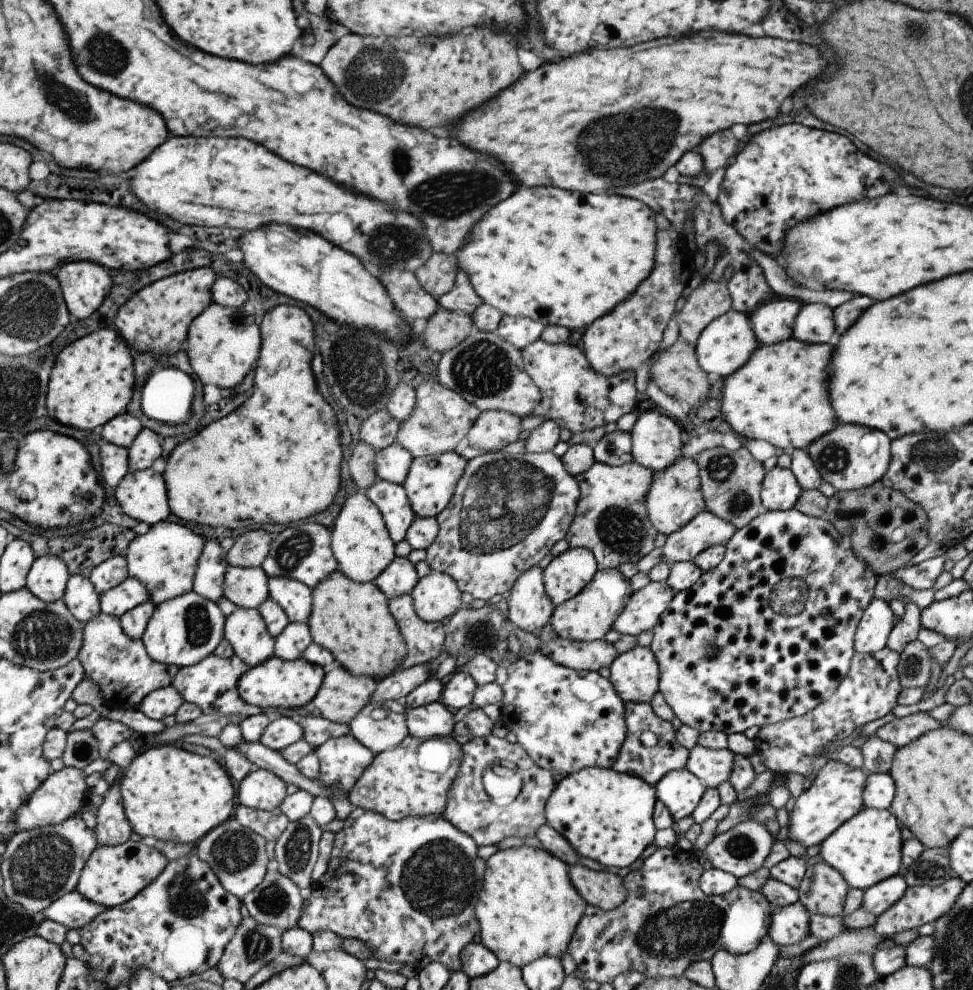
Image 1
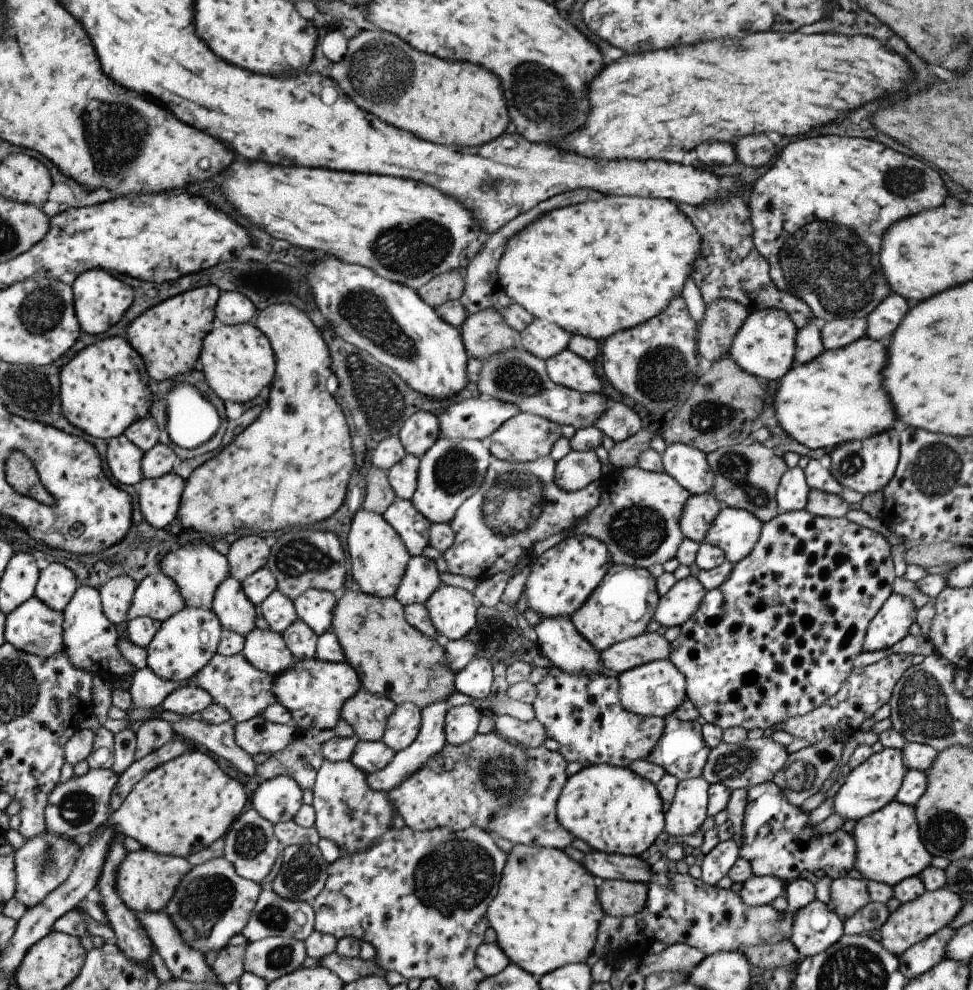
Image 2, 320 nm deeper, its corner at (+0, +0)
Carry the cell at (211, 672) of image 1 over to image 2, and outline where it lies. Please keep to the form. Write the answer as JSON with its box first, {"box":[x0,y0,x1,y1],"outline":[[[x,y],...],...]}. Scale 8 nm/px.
{"box":[194,653,276,723],"outline":[[[215,653],[194,676],[199,688],[212,696],[212,702],[227,709],[233,723],[261,717],[267,706],[276,702],[272,693],[274,676],[253,668],[241,653],[230,657]]]}

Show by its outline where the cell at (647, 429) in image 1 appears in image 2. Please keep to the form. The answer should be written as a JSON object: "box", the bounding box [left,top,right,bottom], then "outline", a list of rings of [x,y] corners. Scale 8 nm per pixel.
{"box":[661,445,713,495],"outline":[[[666,445],[661,455],[665,471],[681,488],[691,495],[711,494],[713,471],[706,461],[706,454],[689,445]]]}

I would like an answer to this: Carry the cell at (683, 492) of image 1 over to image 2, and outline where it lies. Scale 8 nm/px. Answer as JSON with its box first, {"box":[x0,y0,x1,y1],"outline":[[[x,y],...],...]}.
{"box":[679,494,720,543],"outline":[[[690,494],[679,519],[679,528],[684,538],[701,543],[720,510],[719,502],[713,494]]]}

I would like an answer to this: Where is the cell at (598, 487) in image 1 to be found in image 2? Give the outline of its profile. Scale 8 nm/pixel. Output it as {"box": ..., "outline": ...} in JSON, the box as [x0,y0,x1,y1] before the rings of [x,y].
{"box":[569,467,690,569],"outline":[[[639,467],[613,469],[599,478],[601,496],[599,504],[591,509],[581,524],[569,528],[569,535],[585,535],[595,537],[608,548],[612,564],[648,569],[653,565],[661,565],[670,558],[675,558],[678,546],[684,539],[679,528],[679,519],[685,501],[690,492],[681,488],[665,471],[644,471]]]}

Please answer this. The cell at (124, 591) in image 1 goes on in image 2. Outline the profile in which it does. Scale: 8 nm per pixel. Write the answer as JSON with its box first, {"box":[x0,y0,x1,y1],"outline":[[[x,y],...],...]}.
{"box":[126,572,185,623],"outline":[[[159,572],[136,583],[126,620],[146,616],[162,623],[185,606],[173,579]]]}

